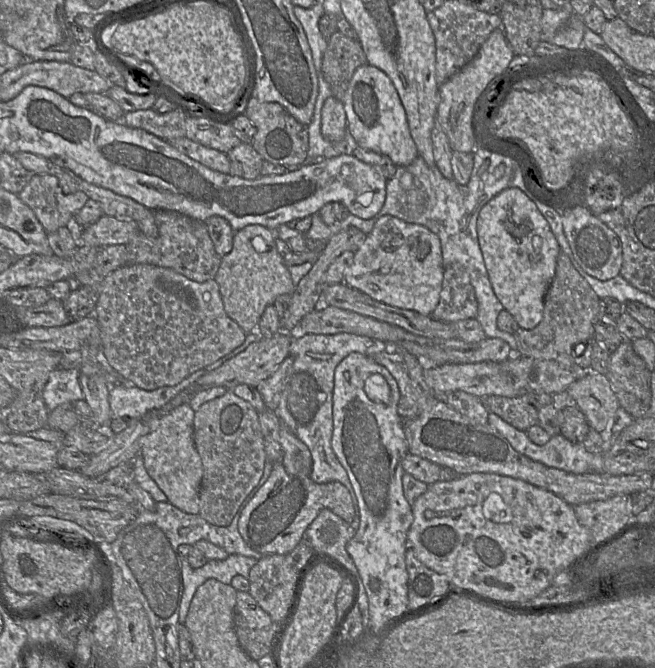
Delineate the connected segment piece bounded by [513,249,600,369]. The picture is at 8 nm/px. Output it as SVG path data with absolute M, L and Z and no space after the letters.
M560 249L555 276L544 298L542 321L532 330L518 328L513 334L518 352L521 356L554 360L566 368L574 368L573 347L579 342L593 340L593 323L599 316L599 302L600 298Z

